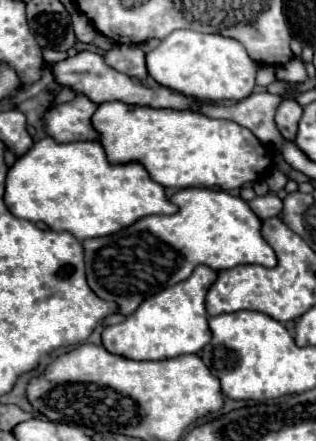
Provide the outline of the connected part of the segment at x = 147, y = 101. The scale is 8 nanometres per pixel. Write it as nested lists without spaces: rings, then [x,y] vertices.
[[[82,51],[74,57],[68,57],[66,61],[60,61],[60,63],[54,63],[52,65],[52,71],[54,71],[54,77],[58,83],[62,85],[70,85],[72,89],[76,89],[76,93],[84,93],[88,95],[92,101],[96,103],[104,103],[104,101],[124,101],[124,103],[130,103],[130,105],[148,105],[148,107],[168,107],[168,109],[194,109],[198,107],[200,103],[194,103],[190,101],[186,95],[182,93],[176,93],[176,91],[170,91],[166,87],[146,87],[144,83],[124,75],[124,73],[118,73],[116,69],[108,67],[102,59],[102,55],[98,53],[90,53],[90,51]]]

